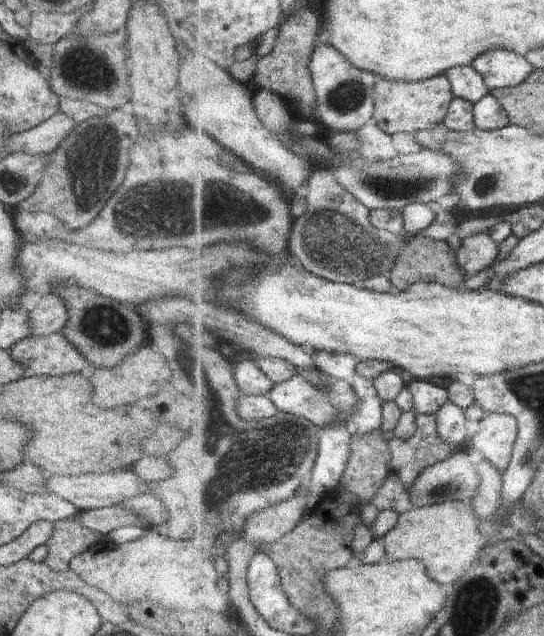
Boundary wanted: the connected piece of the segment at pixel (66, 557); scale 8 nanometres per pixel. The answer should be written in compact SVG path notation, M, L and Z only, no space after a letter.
M76 518L54 522L52 537L45 544L48 551L43 562L53 571L69 570L70 561L74 557L84 554L93 544L103 539L102 535L82 527Z

